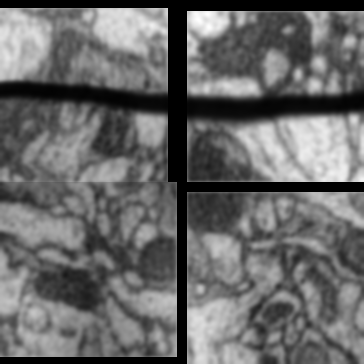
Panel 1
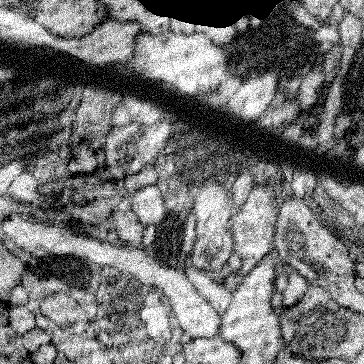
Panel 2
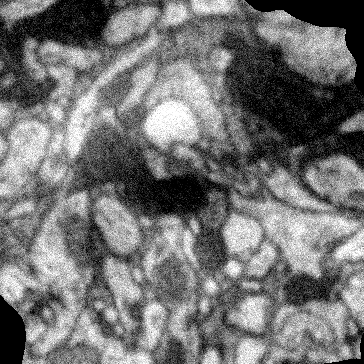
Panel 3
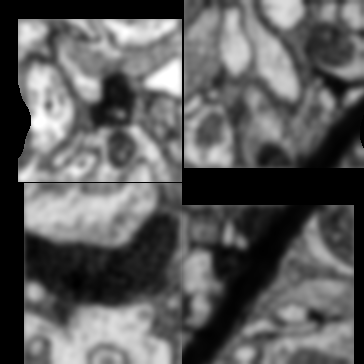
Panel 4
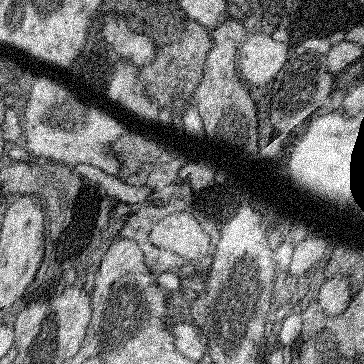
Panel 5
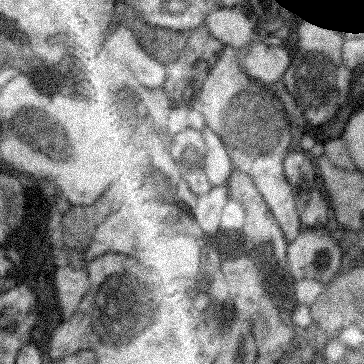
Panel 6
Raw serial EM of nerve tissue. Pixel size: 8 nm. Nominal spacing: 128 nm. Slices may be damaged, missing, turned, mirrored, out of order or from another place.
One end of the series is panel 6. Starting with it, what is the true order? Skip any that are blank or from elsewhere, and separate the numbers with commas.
6, 5, 4, 3, 2, 1

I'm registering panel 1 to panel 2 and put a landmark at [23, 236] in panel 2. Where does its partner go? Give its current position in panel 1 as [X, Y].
[34, 244]

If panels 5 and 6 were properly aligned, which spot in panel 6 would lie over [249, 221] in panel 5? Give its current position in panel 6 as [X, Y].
[246, 270]

